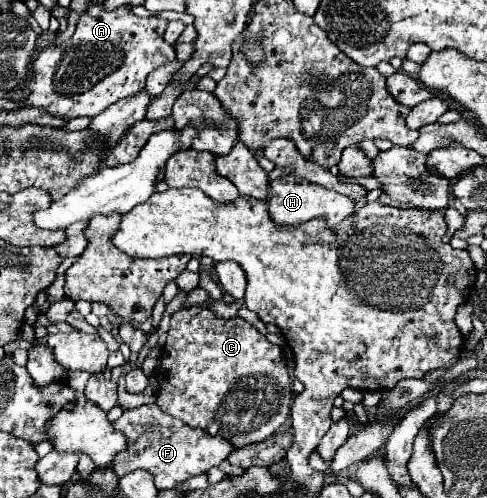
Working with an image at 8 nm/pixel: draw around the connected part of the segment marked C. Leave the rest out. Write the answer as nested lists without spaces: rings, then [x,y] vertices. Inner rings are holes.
[[[190,307],[172,315],[168,339],[162,351],[160,367],[156,371],[158,379],[158,399],[156,405],[182,419],[188,427],[200,427],[208,433],[222,433],[224,439],[236,443],[238,447],[258,443],[268,439],[282,427],[290,415],[290,405],[294,399],[292,379],[282,357],[282,349],[266,341],[248,321],[240,317],[220,319],[212,309]]]

